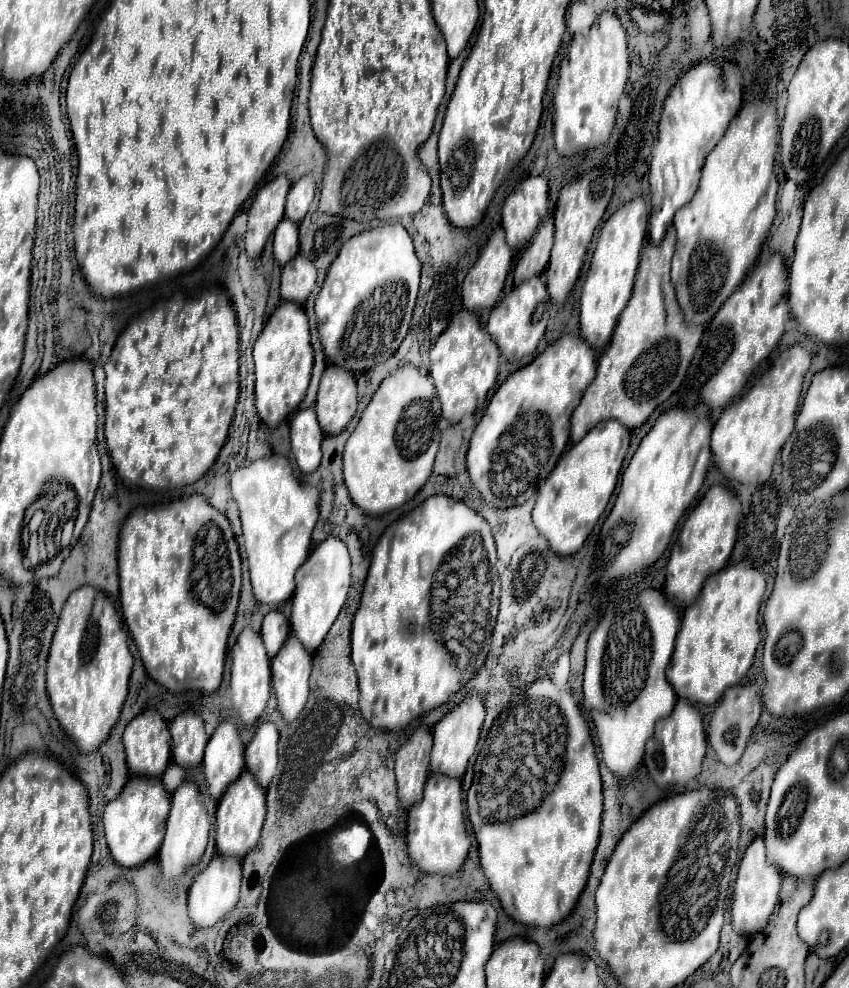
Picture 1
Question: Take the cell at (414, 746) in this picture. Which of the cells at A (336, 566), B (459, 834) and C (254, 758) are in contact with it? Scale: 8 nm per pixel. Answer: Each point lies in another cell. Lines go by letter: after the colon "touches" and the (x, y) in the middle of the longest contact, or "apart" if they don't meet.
A: apart
B: touches (422, 793)
C: apart

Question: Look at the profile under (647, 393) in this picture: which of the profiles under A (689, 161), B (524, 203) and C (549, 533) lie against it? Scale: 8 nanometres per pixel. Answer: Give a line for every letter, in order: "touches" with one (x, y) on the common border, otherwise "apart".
A: touches (661, 238)
B: apart
C: touches (598, 423)

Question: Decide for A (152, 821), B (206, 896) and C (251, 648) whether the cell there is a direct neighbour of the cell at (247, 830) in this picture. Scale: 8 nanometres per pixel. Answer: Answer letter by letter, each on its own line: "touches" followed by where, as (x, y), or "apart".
A: apart
B: touches (228, 855)
C: apart

